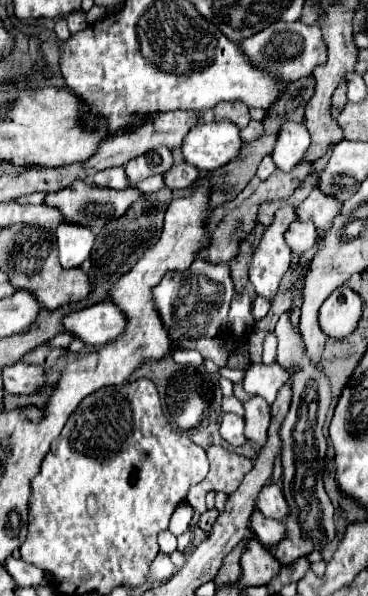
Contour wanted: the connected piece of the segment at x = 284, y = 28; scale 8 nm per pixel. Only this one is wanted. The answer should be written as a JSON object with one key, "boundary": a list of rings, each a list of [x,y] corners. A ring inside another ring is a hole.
{"boundary":[[[302,21],[274,23],[274,25],[266,27],[264,31],[242,41],[240,47],[256,67],[274,71],[286,83],[294,81],[294,79],[310,77],[314,67],[326,63],[326,43],[322,43],[322,29],[320,29],[318,21],[312,25],[306,25]]]}

